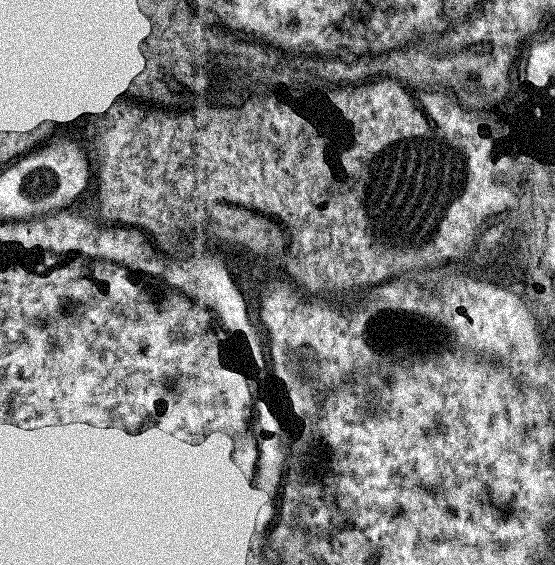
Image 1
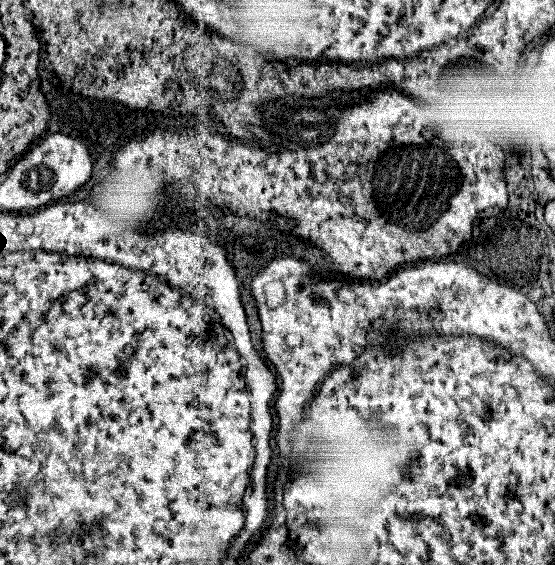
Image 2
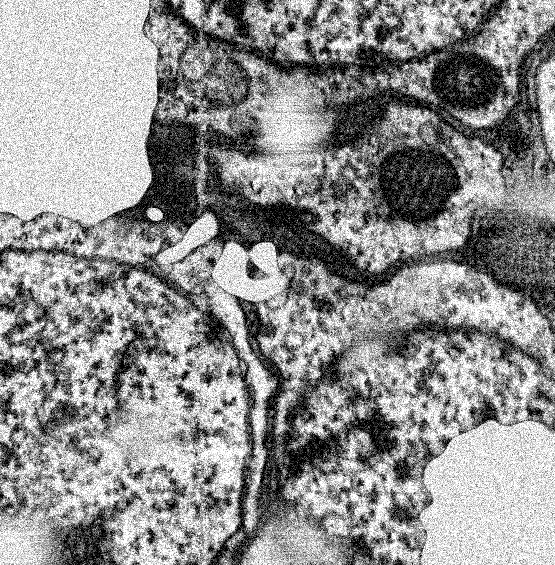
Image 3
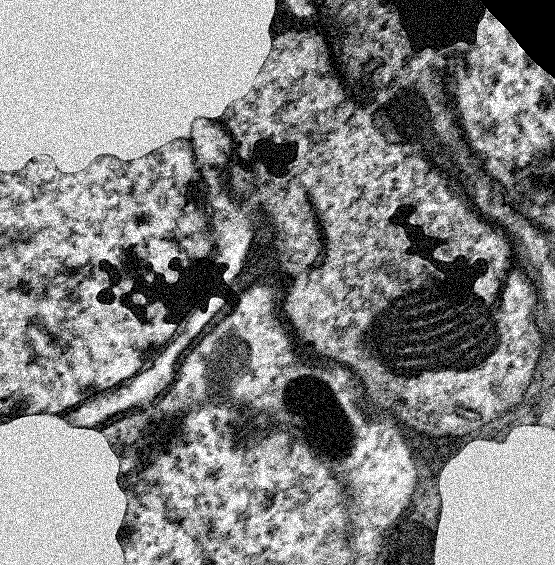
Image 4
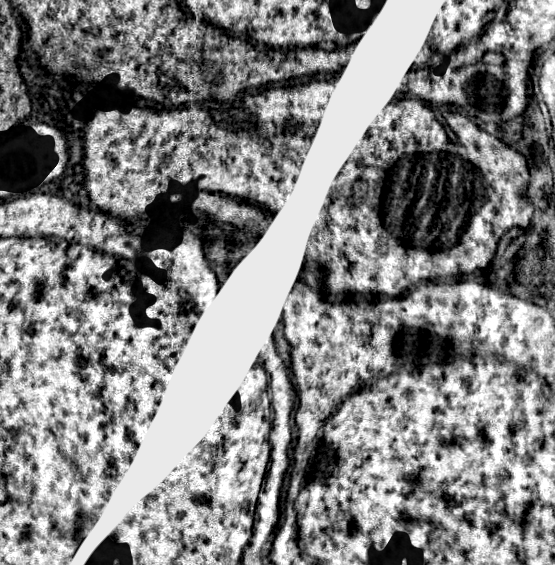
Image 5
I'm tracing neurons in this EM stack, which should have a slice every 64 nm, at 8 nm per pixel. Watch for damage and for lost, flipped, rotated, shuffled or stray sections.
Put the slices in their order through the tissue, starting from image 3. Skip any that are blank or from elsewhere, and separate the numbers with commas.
3, 2, 5, 1, 4

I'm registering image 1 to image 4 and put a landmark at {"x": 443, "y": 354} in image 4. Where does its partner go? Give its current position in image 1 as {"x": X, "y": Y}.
{"x": 437, "y": 199}

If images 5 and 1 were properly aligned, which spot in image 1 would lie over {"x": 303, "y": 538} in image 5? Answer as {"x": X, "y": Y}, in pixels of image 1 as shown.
{"x": 300, "y": 536}

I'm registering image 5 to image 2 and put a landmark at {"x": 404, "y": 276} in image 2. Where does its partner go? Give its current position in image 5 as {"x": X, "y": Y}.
{"x": 425, "y": 289}

